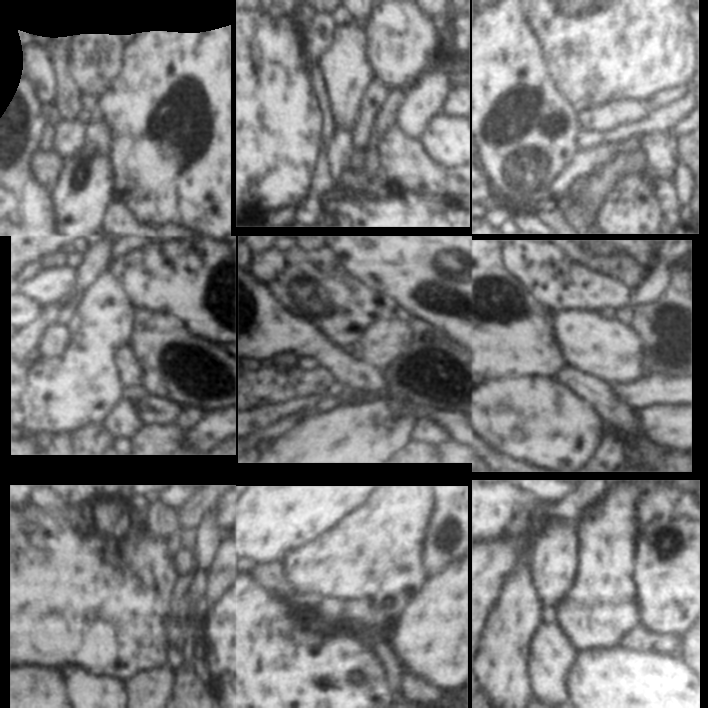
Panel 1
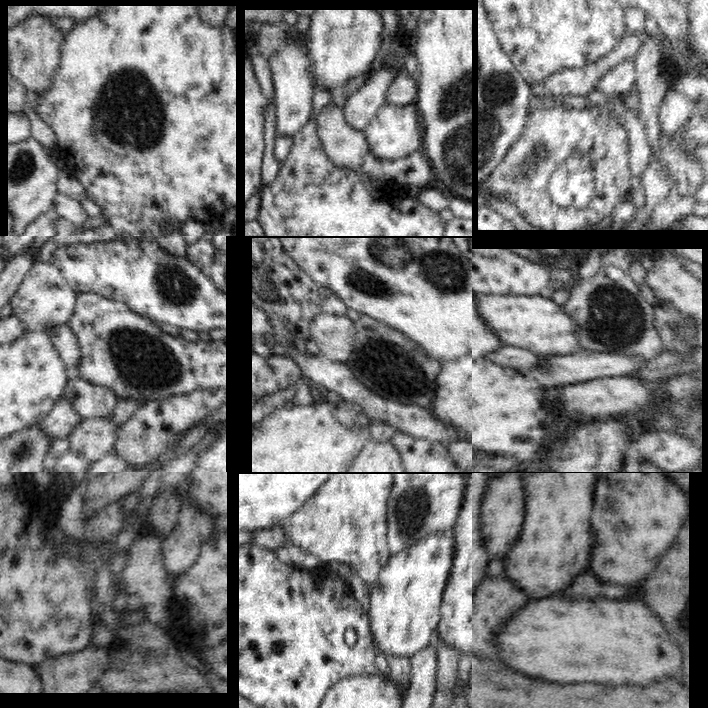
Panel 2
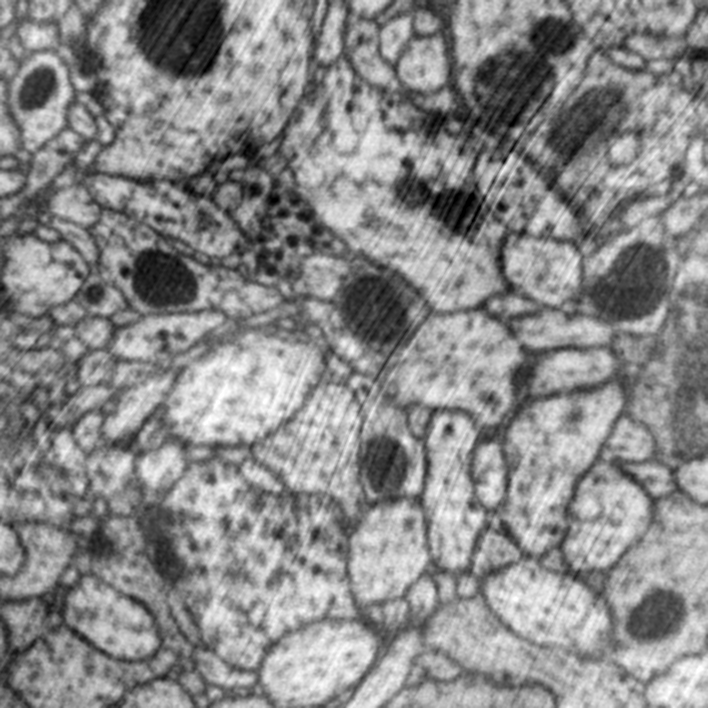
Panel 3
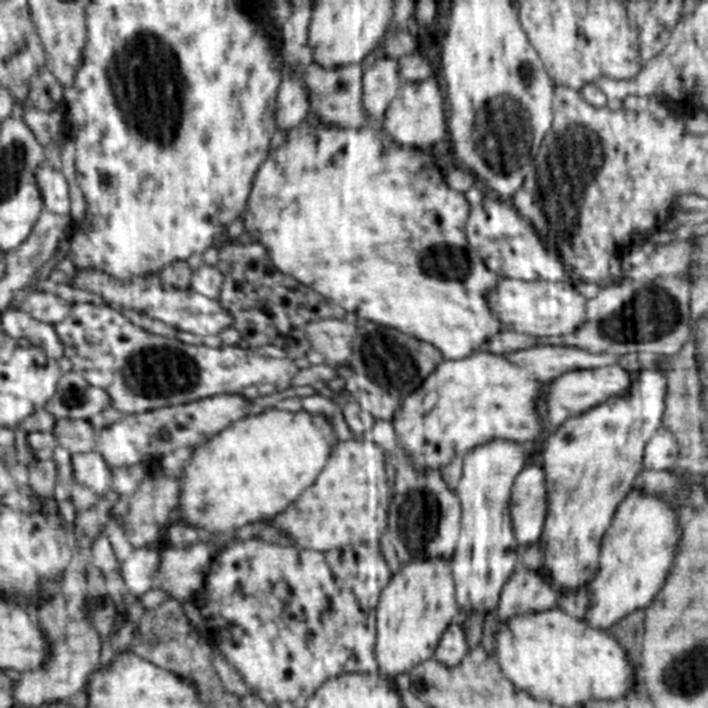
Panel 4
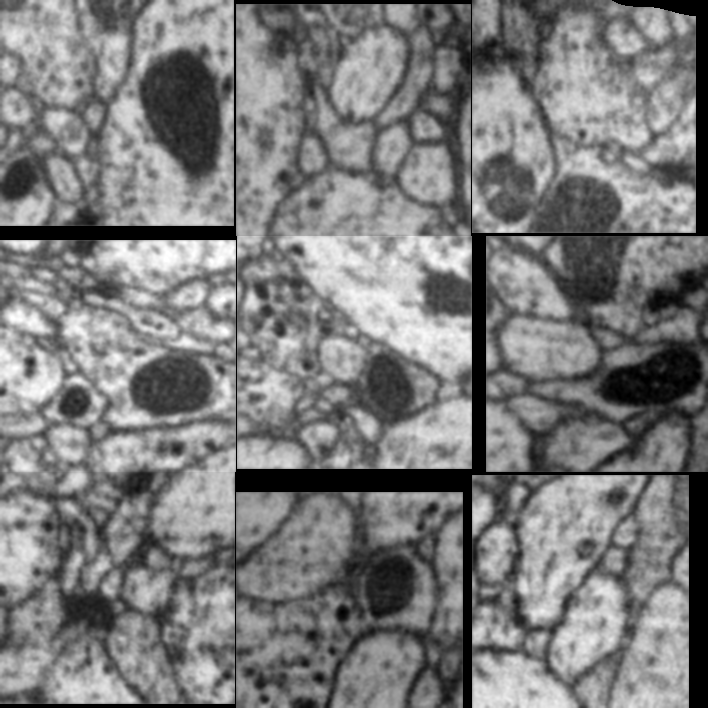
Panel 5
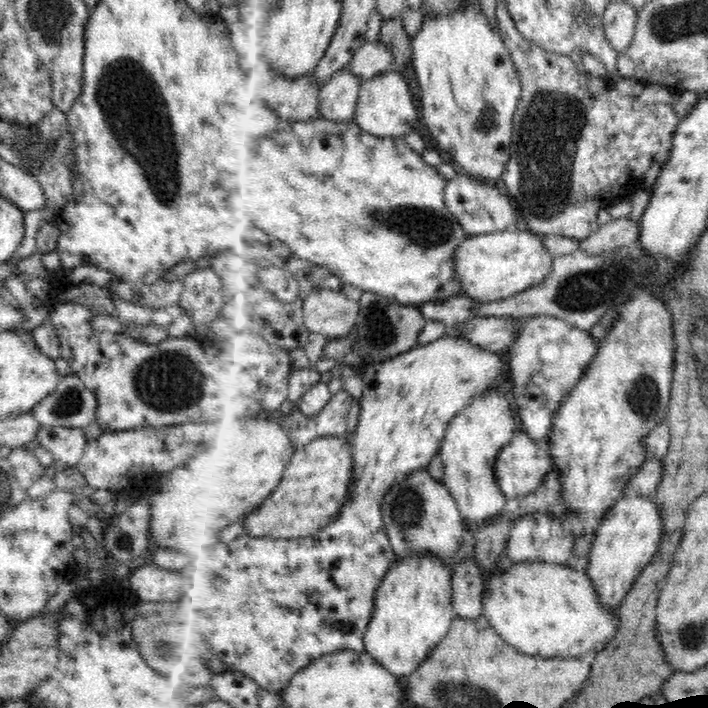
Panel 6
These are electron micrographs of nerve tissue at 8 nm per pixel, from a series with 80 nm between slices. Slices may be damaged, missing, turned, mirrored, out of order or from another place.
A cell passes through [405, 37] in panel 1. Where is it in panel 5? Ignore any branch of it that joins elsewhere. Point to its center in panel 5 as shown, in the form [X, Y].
[372, 66]

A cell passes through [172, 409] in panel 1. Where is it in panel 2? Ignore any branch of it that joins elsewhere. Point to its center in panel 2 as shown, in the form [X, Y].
[89, 401]

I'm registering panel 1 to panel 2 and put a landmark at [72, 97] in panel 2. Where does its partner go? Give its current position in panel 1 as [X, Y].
[133, 111]

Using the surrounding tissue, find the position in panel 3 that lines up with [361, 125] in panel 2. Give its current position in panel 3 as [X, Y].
[395, 44]

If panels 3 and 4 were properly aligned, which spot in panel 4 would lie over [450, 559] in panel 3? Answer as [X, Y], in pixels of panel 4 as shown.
[476, 612]

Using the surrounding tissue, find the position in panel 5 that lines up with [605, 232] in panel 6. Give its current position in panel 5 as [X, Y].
[655, 338]

